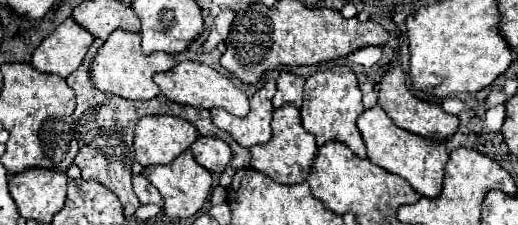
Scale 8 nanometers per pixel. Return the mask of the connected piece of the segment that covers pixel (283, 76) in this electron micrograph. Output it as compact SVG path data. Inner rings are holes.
M281 72L277 78L277 94L273 96L273 106L279 108L289 102L289 104L295 104L297 108L301 108L303 84L305 84L305 78L295 76L291 72Z

